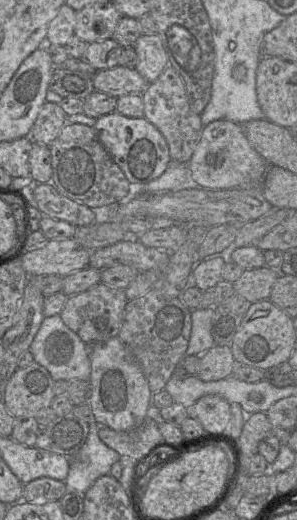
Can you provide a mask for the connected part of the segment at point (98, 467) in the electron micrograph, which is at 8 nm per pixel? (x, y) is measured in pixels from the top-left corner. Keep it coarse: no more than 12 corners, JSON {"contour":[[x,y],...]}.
{"contour":[[96,420],[69,458],[68,492],[85,494],[121,456],[99,438]]}

